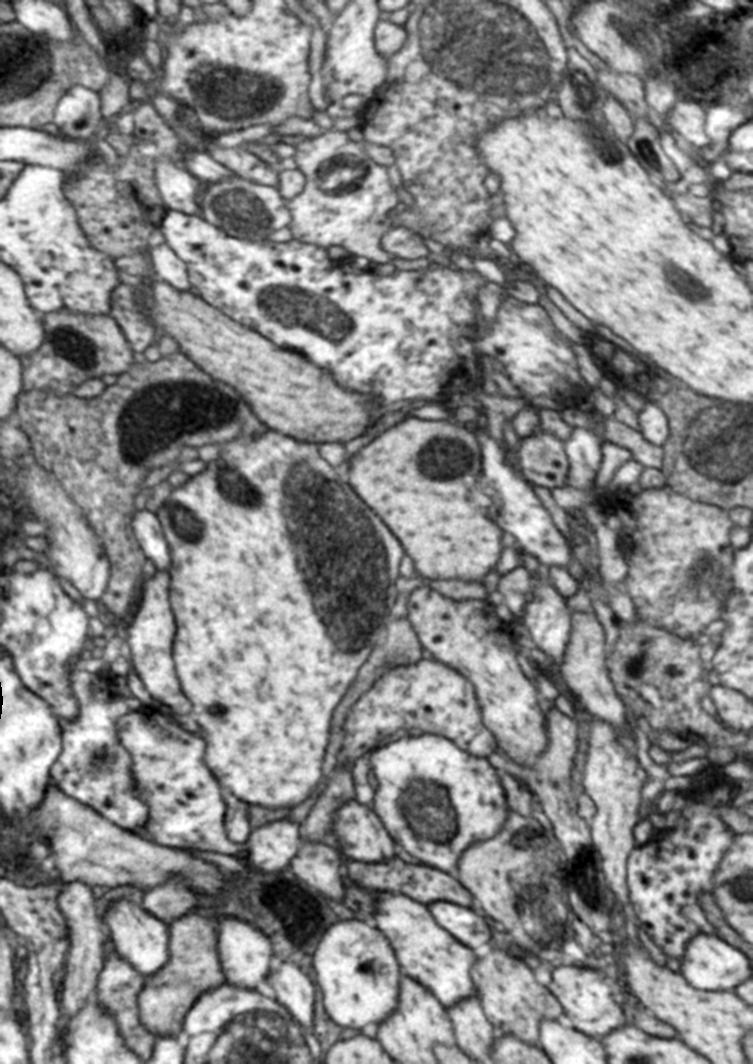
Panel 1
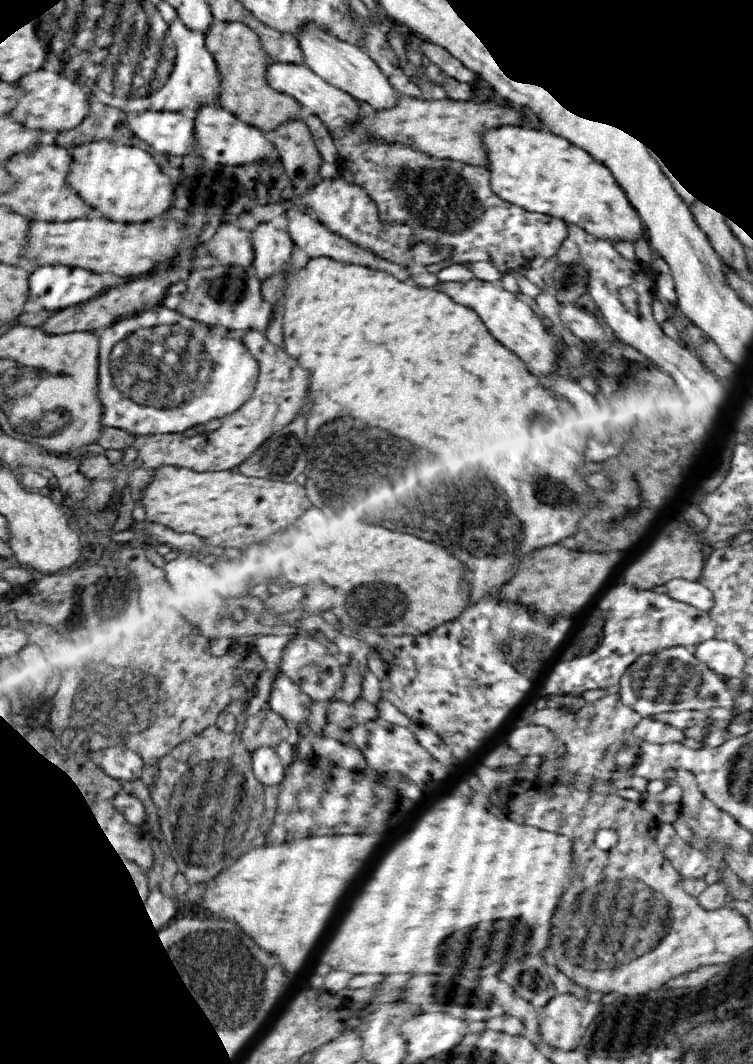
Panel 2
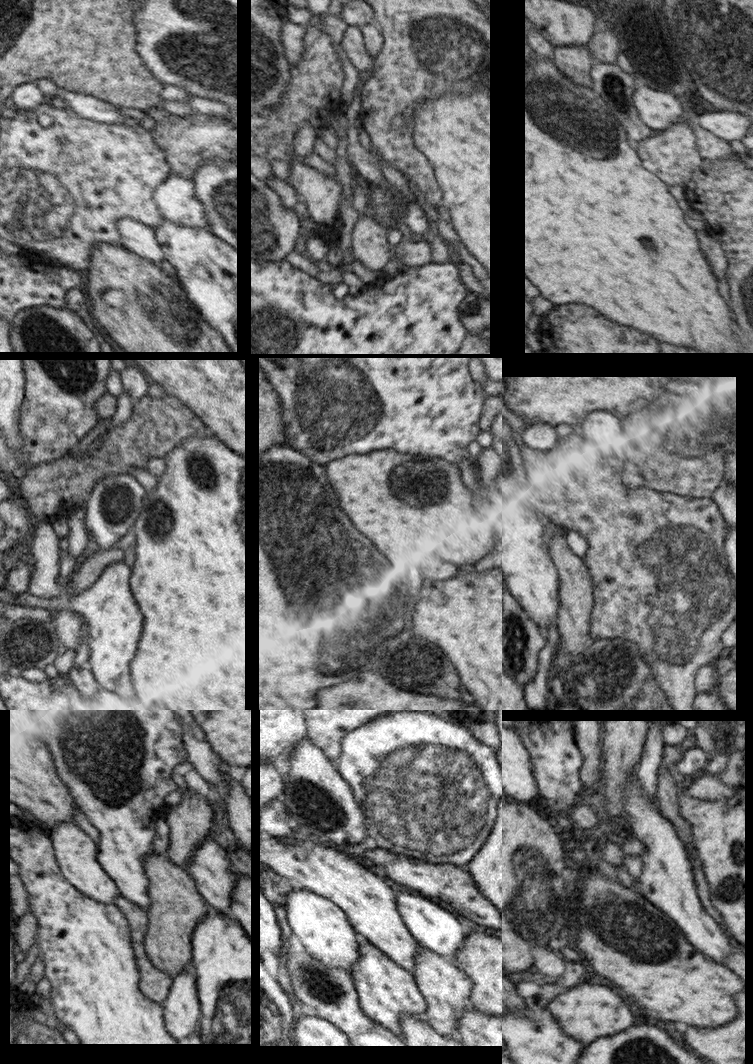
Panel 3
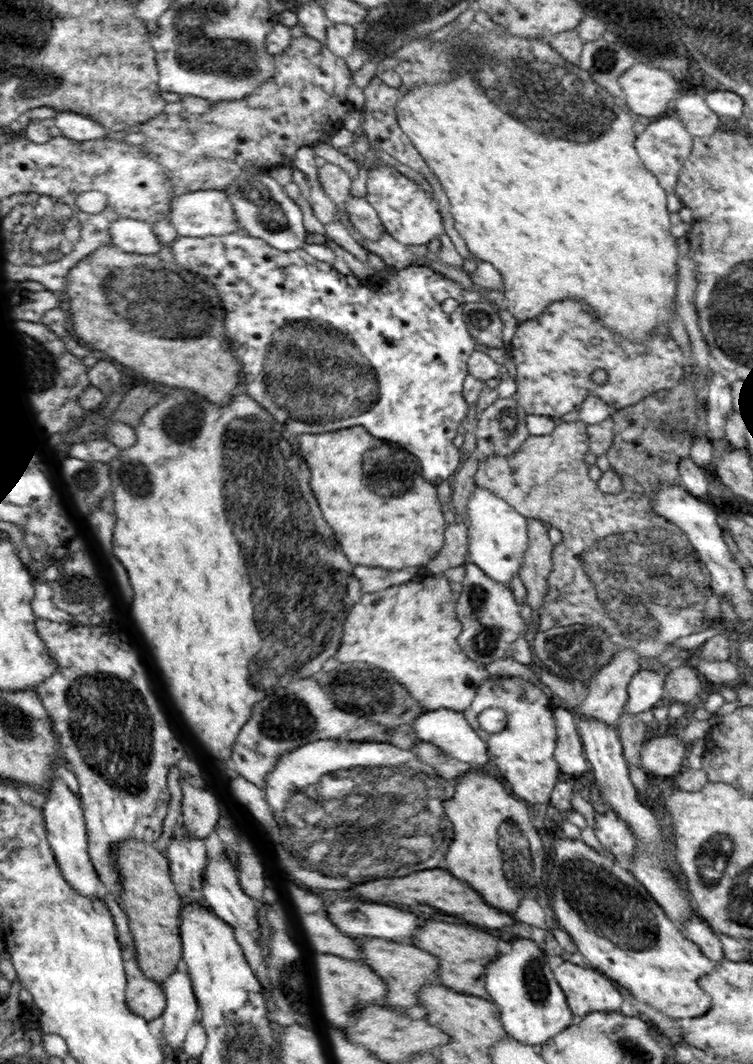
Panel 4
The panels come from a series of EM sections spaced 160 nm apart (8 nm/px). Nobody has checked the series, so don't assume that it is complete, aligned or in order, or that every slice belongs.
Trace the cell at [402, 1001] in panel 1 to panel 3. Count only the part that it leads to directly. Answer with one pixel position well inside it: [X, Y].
[384, 988]

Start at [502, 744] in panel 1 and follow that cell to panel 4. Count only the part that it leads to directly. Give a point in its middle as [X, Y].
[412, 626]

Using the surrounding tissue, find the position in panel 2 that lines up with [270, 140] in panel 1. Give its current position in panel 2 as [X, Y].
[700, 750]

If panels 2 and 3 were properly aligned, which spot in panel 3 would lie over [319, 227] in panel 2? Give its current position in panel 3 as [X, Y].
[218, 794]

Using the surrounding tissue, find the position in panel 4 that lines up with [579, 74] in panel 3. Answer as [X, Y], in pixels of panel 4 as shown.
[579, 68]

